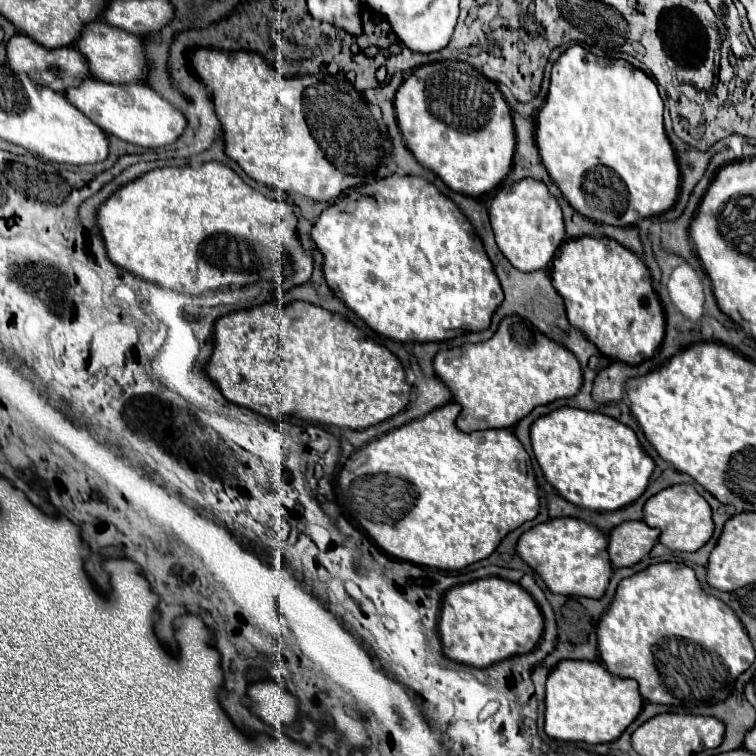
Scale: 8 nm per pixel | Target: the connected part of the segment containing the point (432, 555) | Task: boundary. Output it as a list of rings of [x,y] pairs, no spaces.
[[[449,402],[441,408],[435,408],[433,412],[429,412],[427,416],[409,422],[407,426],[395,428],[389,434],[369,442],[367,446],[361,448],[361,452],[365,452],[365,462],[353,466],[347,464],[341,474],[339,474],[339,488],[341,488],[341,496],[343,496],[343,508],[345,512],[357,520],[357,524],[389,554],[395,556],[399,560],[405,562],[413,562],[419,566],[431,566],[431,568],[439,568],[439,570],[461,570],[473,562],[485,560],[487,556],[491,556],[495,552],[495,548],[499,546],[499,542],[515,528],[519,528],[523,522],[533,520],[539,514],[539,494],[537,494],[537,480],[535,474],[531,472],[531,480],[529,480],[529,468],[527,468],[527,460],[529,454],[525,452],[523,444],[517,440],[517,436],[511,430],[481,430],[481,432],[461,432],[455,426],[455,418],[459,416],[461,406],[457,402]]]

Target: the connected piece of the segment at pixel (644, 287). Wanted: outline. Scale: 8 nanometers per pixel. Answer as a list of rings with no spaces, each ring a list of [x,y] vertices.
[[[577,238],[567,240],[553,258],[553,286],[565,300],[571,326],[581,330],[611,358],[637,366],[649,360],[665,336],[665,314],[651,284],[645,262],[617,240]]]

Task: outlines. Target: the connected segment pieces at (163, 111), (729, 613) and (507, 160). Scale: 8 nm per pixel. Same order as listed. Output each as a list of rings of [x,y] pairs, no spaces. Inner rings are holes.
[[[87,78],[81,86],[67,90],[65,96],[75,108],[79,108],[87,118],[91,118],[103,132],[145,148],[173,144],[187,126],[187,118],[173,104],[161,98],[153,88],[149,88],[145,82],[109,84],[97,78]]]
[[[659,562],[621,580],[597,636],[605,668],[637,680],[641,696],[653,704],[693,708],[723,702],[733,692],[737,676],[755,660],[737,614],[701,588],[693,568],[677,562]]]
[[[443,60],[413,70],[395,94],[395,112],[407,148],[451,190],[481,196],[509,174],[515,154],[513,114],[497,84],[471,64]]]

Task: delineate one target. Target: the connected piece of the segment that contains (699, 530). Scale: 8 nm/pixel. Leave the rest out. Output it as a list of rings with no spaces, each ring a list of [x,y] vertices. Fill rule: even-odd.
[[[675,484],[649,498],[645,504],[645,524],[651,528],[659,528],[659,542],[679,552],[695,552],[713,536],[711,506],[691,484]]]

